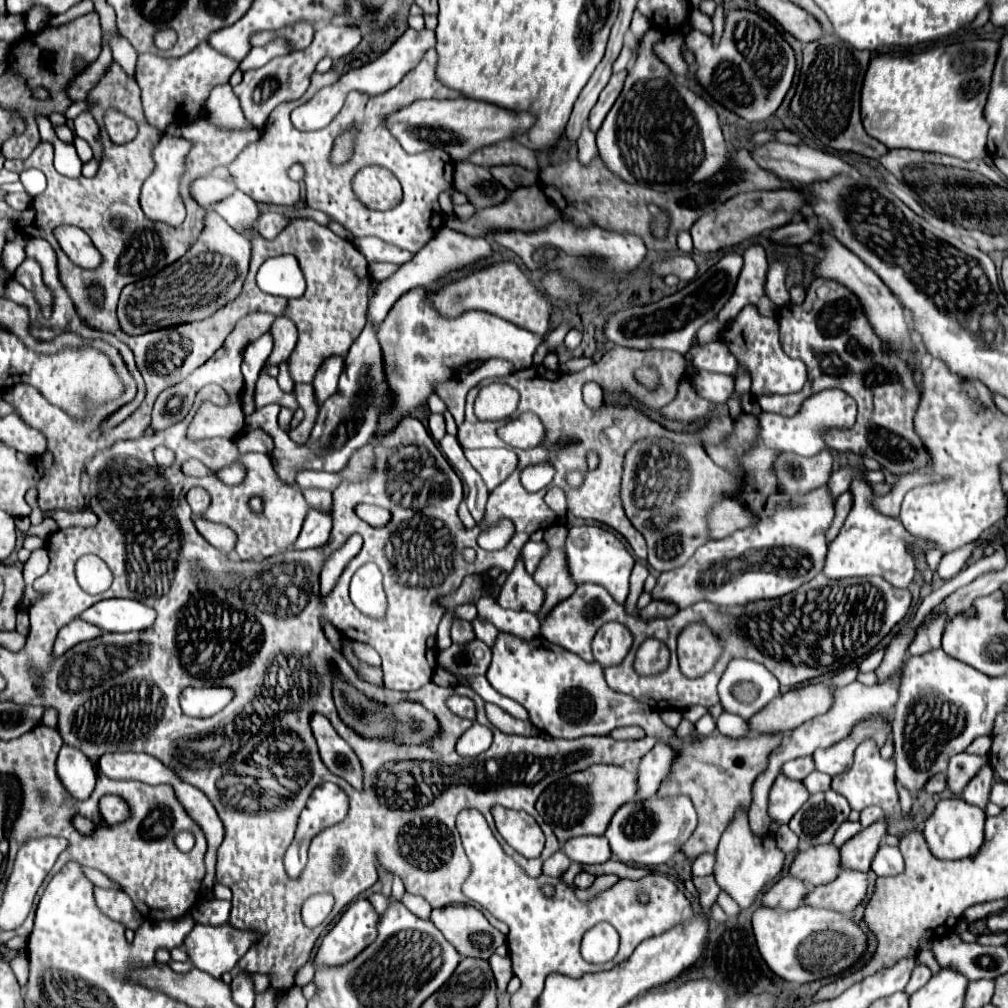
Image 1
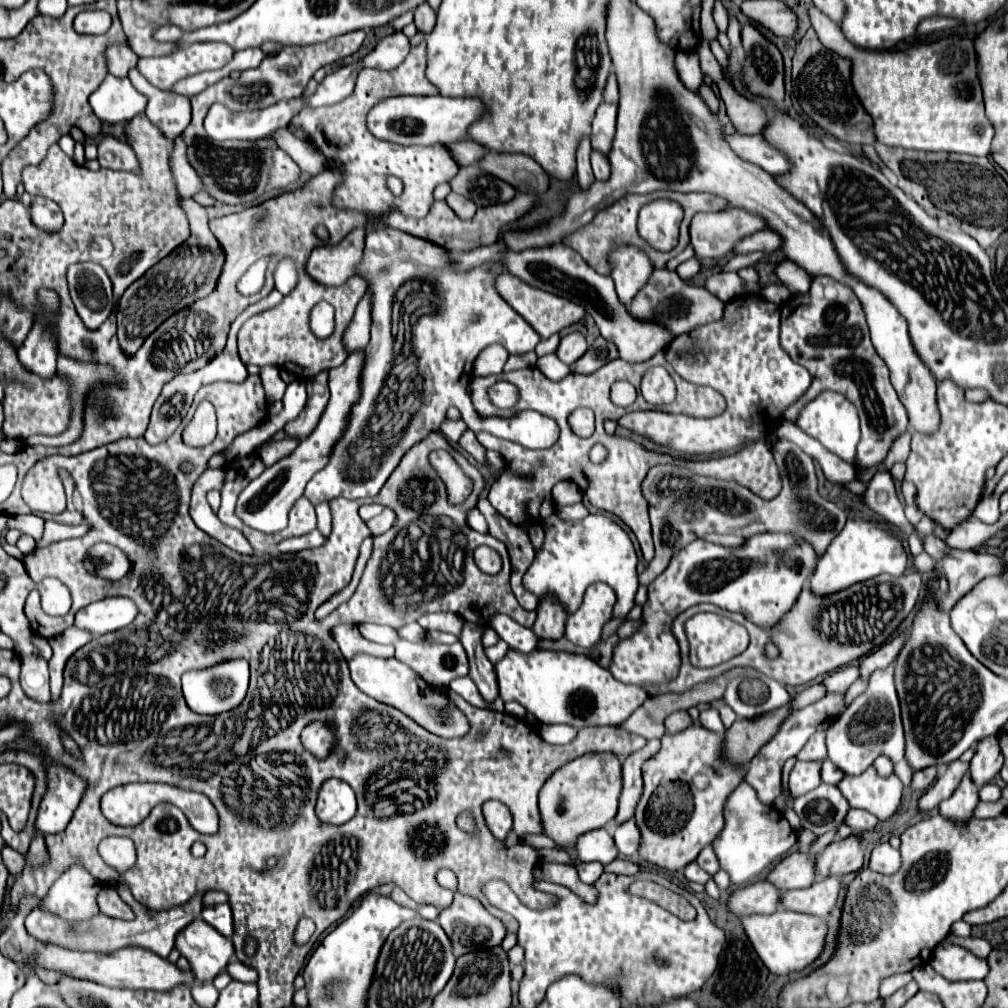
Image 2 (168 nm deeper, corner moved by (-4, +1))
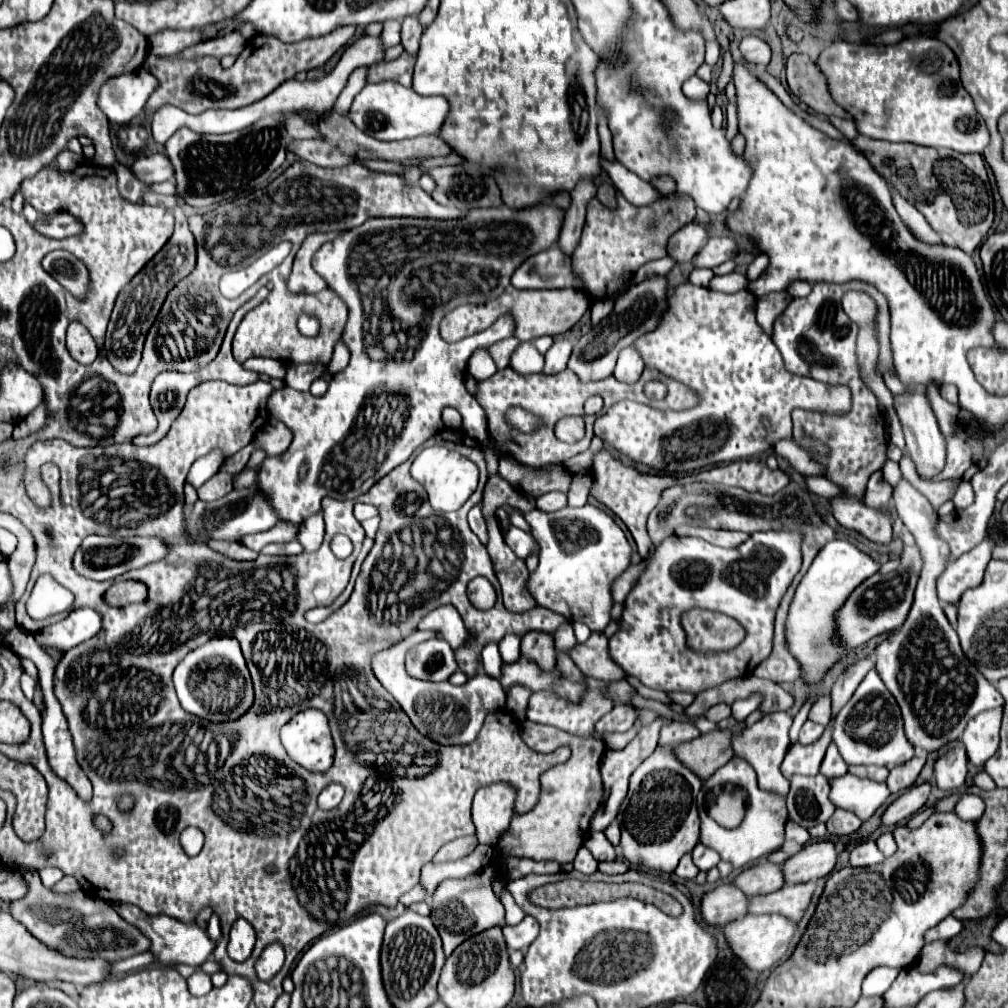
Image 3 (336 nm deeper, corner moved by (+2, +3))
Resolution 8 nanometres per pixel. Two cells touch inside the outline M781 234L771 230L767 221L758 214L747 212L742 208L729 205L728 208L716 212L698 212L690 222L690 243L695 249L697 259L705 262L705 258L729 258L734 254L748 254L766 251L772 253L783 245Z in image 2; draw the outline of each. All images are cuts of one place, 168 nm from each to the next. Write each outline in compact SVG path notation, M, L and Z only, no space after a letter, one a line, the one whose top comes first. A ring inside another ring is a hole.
M729 205L728 208L716 212L698 212L690 222L690 243L695 249L697 259L705 262L705 258L729 258L734 255L737 243L755 232L767 229L765 218L742 208Z
M768 227L739 241L735 247L734 253L740 255L758 251L772 253L775 250L780 250L783 242L784 240L781 234Z

